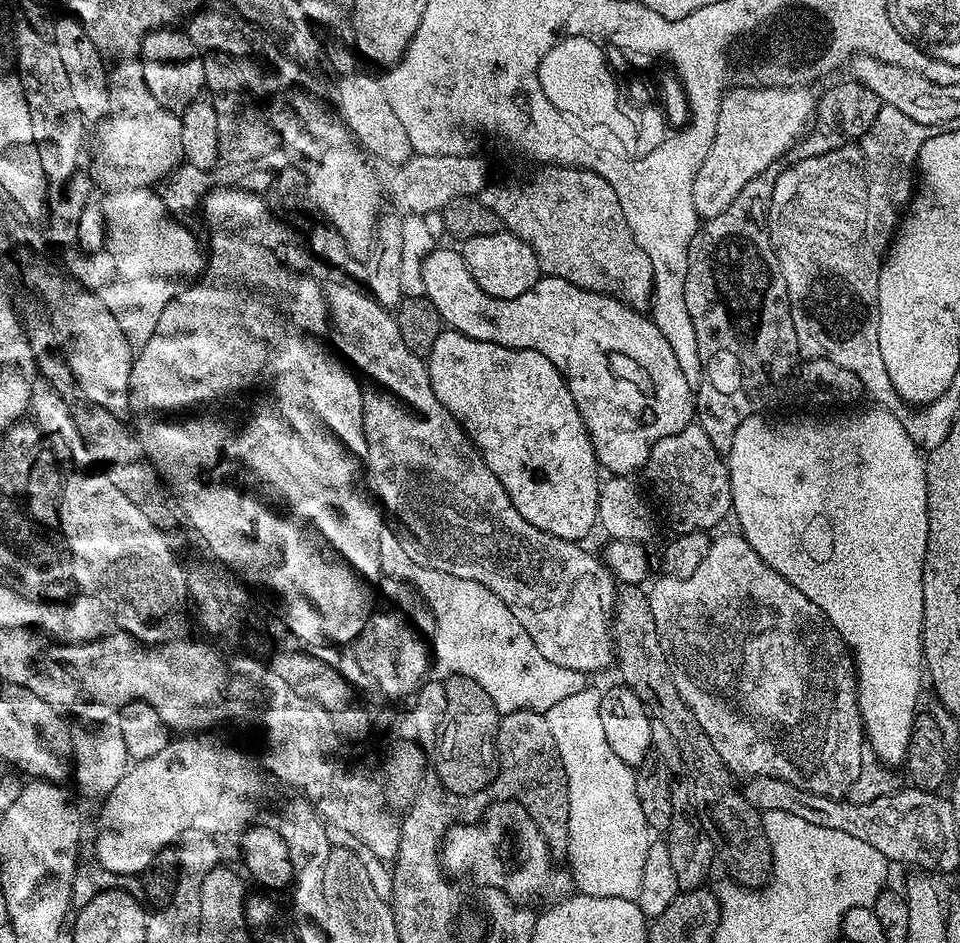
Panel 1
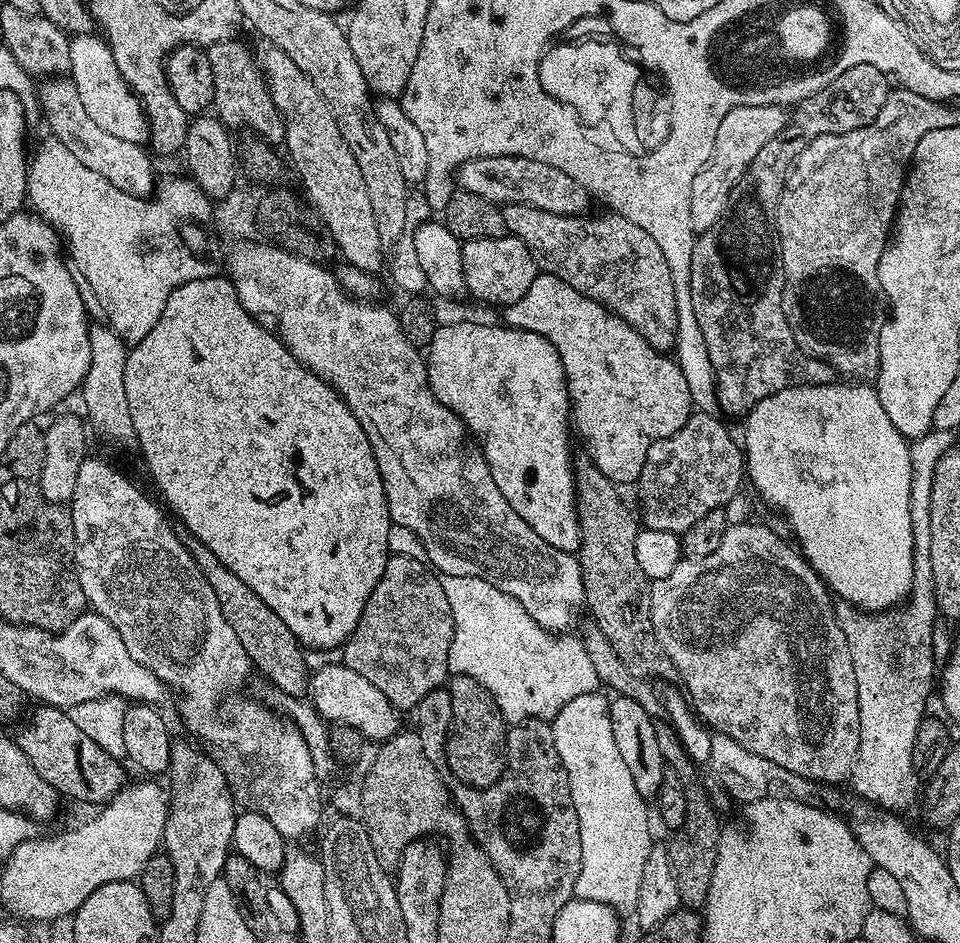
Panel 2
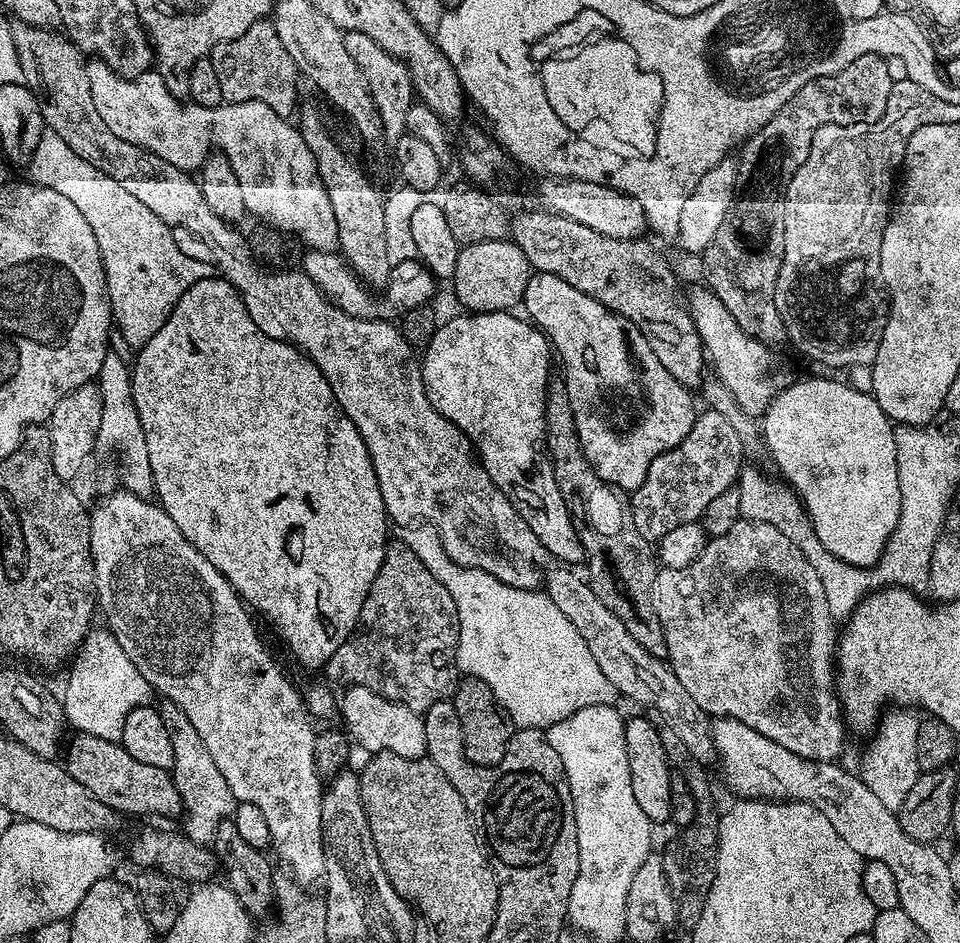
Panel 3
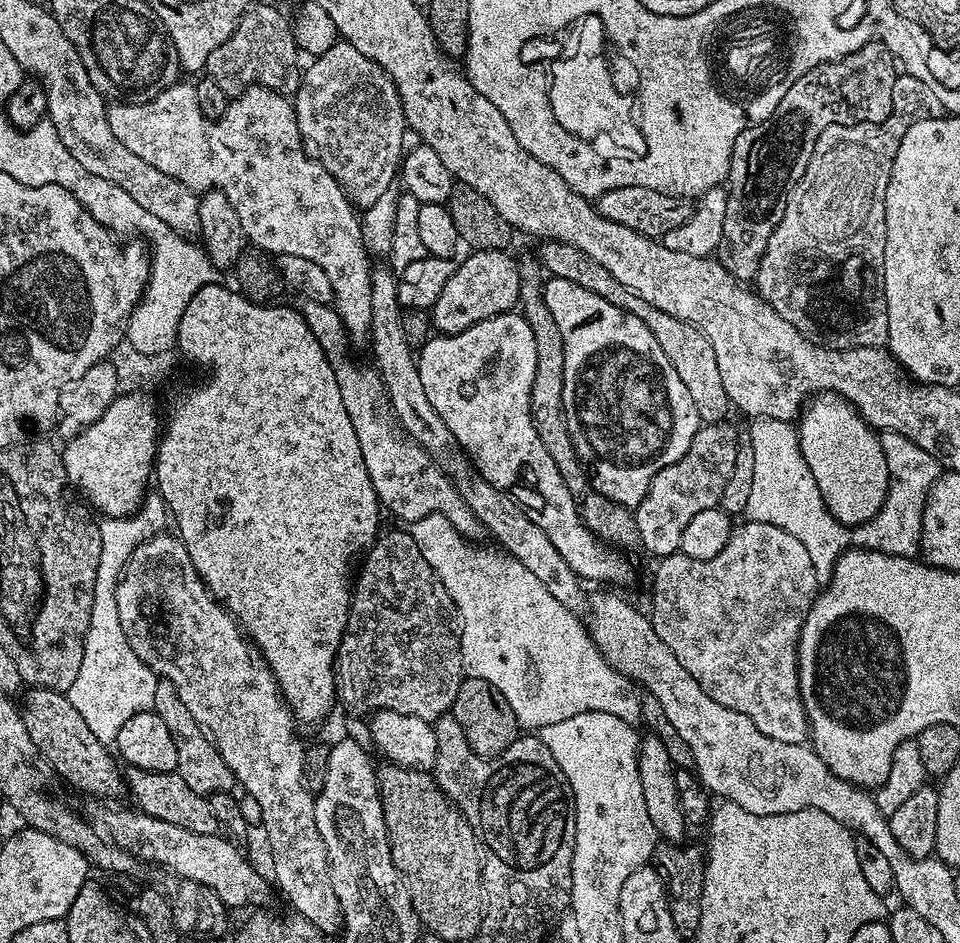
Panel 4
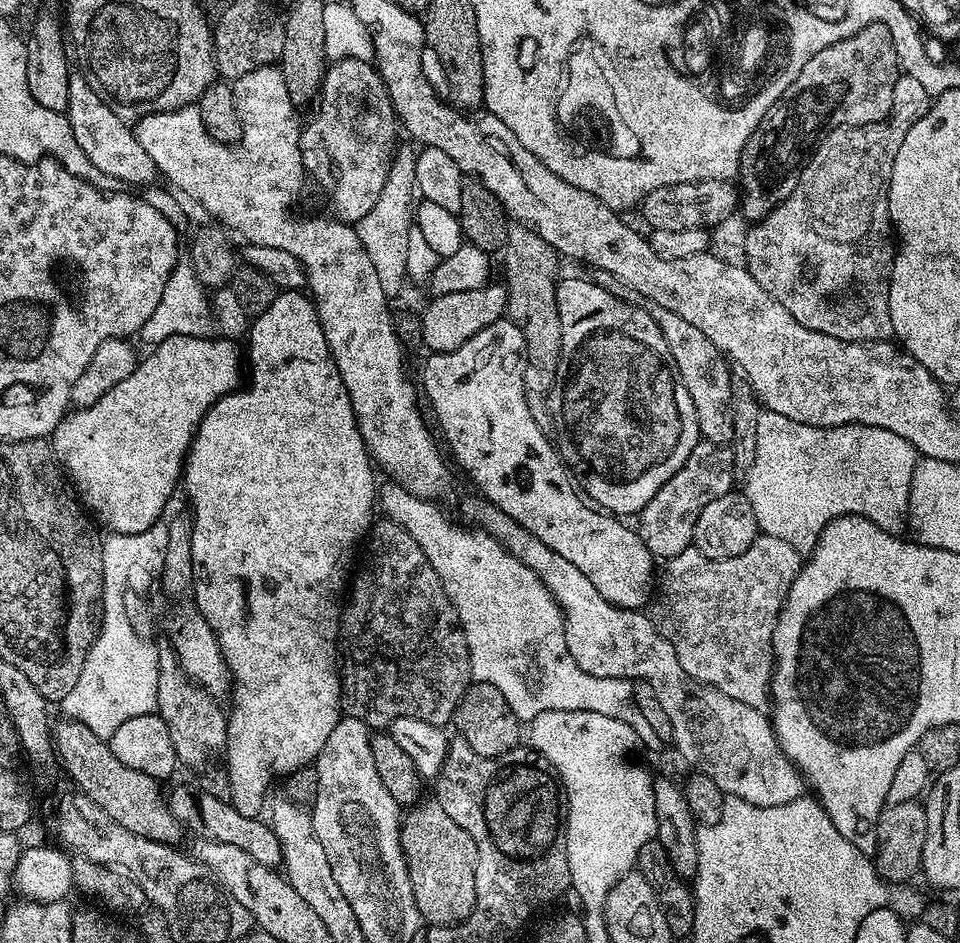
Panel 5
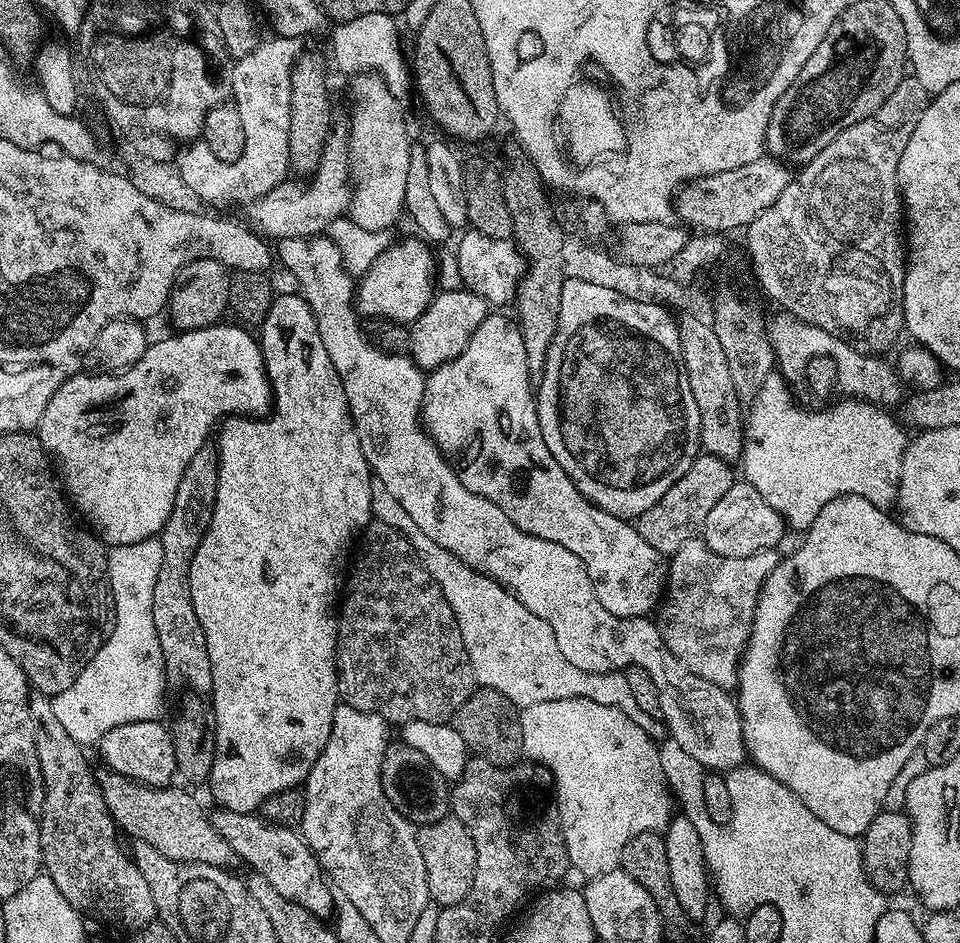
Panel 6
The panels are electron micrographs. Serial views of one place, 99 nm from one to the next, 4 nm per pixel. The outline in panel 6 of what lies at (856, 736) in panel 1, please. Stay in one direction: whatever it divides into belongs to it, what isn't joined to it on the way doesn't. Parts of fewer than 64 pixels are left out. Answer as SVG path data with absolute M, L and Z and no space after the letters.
M700 538L686 542L686 546L678 546L678 550L671 553L670 559L667 561L668 575L666 577L666 587L664 589L664 595L658 605L658 611L654 616L654 623L656 627L659 628L668 649L671 650L691 672L698 674L698 678L706 678L706 682L714 682L714 686L725 690L732 690L737 687L740 678L740 658L748 646L749 638L752 637L752 624L756 621L756 607L758 606L760 591L766 582L766 578L775 570L777 564L779 564L782 559L781 553L778 553L779 551L777 551L776 548L767 548L766 550L758 550L758 554L750 554L746 558L722 558L722 554L714 554L714 550L710 550L704 545L703 539Z

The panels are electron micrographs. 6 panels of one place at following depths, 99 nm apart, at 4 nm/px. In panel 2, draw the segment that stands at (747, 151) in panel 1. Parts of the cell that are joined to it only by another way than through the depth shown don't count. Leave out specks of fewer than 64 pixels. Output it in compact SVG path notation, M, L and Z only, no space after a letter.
M742 104L731 108L726 118L722 118L722 126L718 126L718 134L714 138L712 157L694 178L694 186L690 186L690 222L697 234L713 231L724 219L736 183L742 178L742 174L746 174L750 162L754 162L758 150L762 150L762 146L766 146L770 138L777 136L788 125L789 119L789 113L778 104Z

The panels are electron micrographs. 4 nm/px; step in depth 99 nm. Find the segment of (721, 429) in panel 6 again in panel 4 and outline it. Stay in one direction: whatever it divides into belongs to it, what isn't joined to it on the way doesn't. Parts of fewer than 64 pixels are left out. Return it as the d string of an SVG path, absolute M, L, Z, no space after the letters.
M545 240L539 247L538 260L548 276L566 278L566 282L578 282L578 286L590 290L590 294L598 294L598 298L606 298L606 302L618 306L623 312L629 312L642 318L642 322L646 322L646 326L650 326L650 334L654 334L654 338L658 338L658 346L662 346L666 358L670 358L674 370L678 370L678 378L682 378L687 392L690 393L690 398L694 398L694 410L698 410L704 424L718 424L727 417L724 415L730 412L730 405L726 386L722 386L718 361L714 358L714 346L710 346L710 342L695 326L650 306L650 302L642 302L642 298L638 298L630 290L626 290L626 286L622 286L622 282L618 282L618 278L614 278L614 274L610 274L610 270L606 270L606 266L598 266L598 262L594 262L594 258L582 254L582 250L578 250L574 246L566 246L566 242L557 240Z

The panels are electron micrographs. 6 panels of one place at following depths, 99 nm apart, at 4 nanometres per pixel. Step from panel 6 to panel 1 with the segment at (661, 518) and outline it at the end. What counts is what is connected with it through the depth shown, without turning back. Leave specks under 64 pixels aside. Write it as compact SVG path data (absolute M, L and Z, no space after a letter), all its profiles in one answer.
M699 423L687 424L678 434L670 434L670 438L662 438L650 450L650 458L646 465L648 480L652 483L652 492L656 495L658 503L664 507L668 520L672 523L672 532L699 532L701 530L712 530L715 524L720 524L724 519L729 519L732 510L732 491L730 490L730 474L725 457L706 438L706 430L700 428Z

